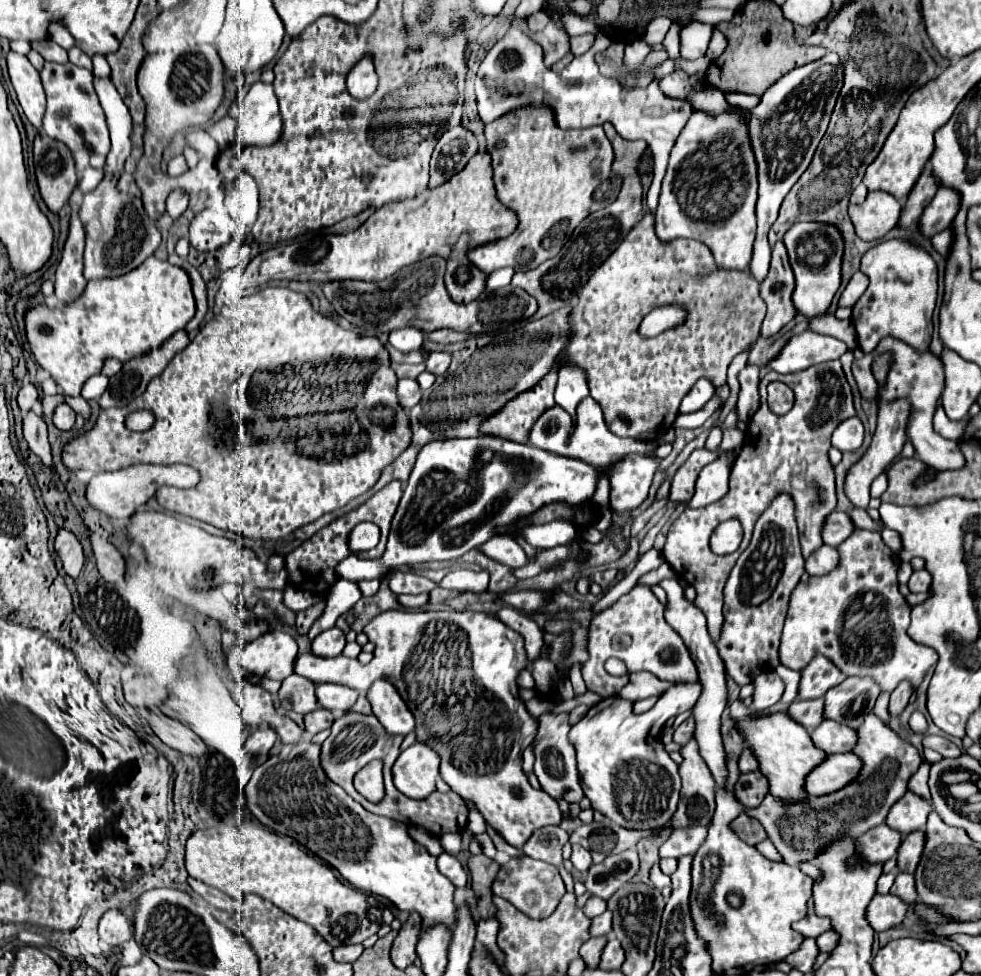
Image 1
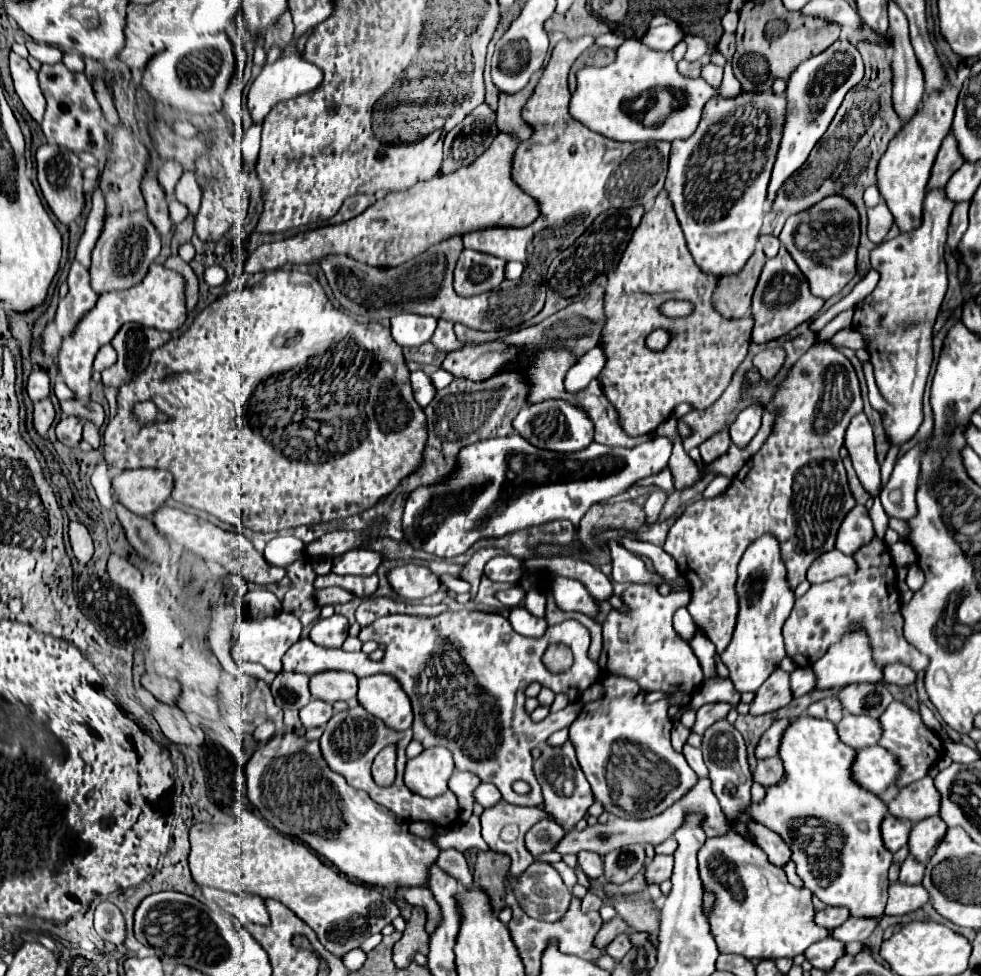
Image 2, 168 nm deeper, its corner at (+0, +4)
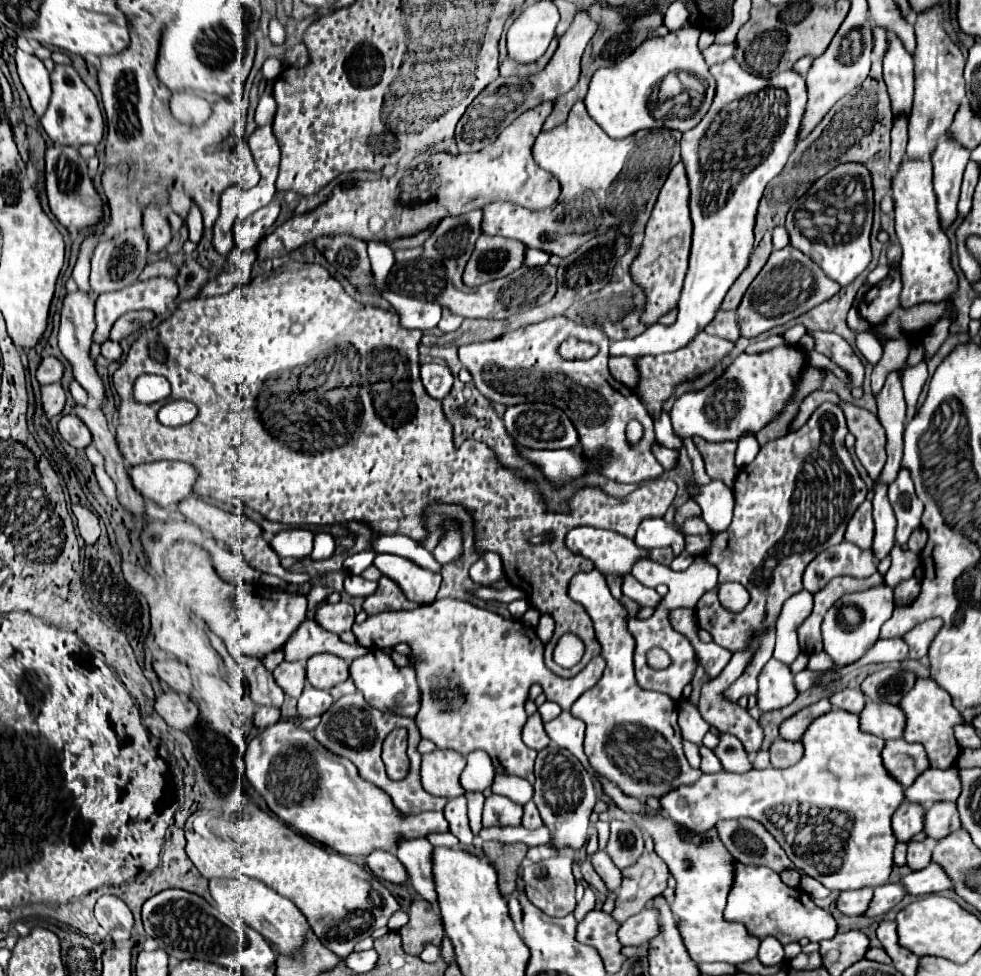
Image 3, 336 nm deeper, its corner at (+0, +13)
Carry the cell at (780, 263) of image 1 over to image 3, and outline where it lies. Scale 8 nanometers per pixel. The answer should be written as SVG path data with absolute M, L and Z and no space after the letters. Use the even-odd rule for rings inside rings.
M784 247L780 251L774 251L764 265L764 269L758 273L754 283L750 283L748 291L744 293L740 305L738 305L738 327L742 337L758 337L760 333L784 325L806 311L814 309L816 305L828 301L834 297L842 287L828 279L822 269L804 253L800 253L794 247Z

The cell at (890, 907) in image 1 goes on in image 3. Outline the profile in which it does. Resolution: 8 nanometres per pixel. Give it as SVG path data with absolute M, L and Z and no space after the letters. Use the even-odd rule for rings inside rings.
M934 861L928 867L906 875L902 883L912 895L932 895L932 893L942 893L952 887L952 881L948 881L946 873Z

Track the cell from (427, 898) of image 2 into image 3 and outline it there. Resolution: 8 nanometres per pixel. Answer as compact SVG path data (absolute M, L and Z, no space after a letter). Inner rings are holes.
M384 851L370 853L366 857L366 865L372 869L372 873L376 877L382 877L386 881L392 881L392 883L408 881L408 873L406 873L404 865L394 857L394 853L384 853Z

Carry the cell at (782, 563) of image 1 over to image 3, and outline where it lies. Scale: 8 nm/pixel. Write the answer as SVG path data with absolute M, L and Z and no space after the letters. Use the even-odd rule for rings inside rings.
M746 647L746 649L742 649L742 651L736 651L736 653L732 655L730 663L728 663L728 665L724 667L724 671L720 673L720 677L714 677L714 679L710 679L710 681L706 681L706 683L702 685L702 689L700 689L700 701L698 701L698 711L700 711L700 715L704 717L704 721L710 723L710 725L712 725L714 729L718 729L720 733L730 733L730 735L738 737L738 739L742 741L748 757L754 759L754 757L758 755L760 747L762 747L764 731L762 731L760 723L758 723L746 709L738 707L738 703L728 701L726 695L724 695L726 689L742 675L742 671L744 671L744 667L748 665L750 657L752 657L752 647Z

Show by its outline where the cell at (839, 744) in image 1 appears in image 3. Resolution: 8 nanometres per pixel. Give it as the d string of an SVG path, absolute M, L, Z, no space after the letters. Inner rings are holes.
M872 703L860 713L860 723L866 733L872 733L882 739L902 739L904 735L904 711L892 703Z

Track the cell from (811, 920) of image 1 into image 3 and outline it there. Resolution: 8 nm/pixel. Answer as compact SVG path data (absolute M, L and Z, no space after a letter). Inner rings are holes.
M858 889L858 891L844 891L838 899L838 909L844 915L864 915L870 901L874 897L874 889Z

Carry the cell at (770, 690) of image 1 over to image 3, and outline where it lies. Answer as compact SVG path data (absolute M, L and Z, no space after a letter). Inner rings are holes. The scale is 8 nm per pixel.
M770 659L758 677L758 707L760 711L776 711L796 699L790 667Z

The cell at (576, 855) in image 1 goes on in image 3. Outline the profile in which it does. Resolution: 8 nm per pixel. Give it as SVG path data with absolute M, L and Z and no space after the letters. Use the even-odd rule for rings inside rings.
M598 851L596 855L590 857L590 861L592 861L596 873L604 879L608 891L618 893L618 889L620 889L620 885L622 885L622 873L620 873L620 869L612 863L612 859L610 859L604 851Z

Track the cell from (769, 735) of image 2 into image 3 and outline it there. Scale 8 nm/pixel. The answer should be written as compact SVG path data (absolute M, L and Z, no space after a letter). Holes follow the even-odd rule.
M822 699L822 701L806 707L806 709L802 709L800 713L796 713L794 717L790 717L788 721L784 721L784 723L780 725L780 737L788 739L788 741L798 741L798 739L804 735L804 731L808 729L808 725L810 725L816 717L820 717L820 715L832 711L832 709L834 709L834 707L832 707L832 703L830 703L828 699Z

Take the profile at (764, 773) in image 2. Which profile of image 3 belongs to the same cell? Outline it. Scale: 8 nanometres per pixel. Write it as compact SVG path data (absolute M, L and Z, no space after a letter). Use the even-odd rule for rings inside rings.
M776 739L776 741L770 745L772 767L778 767L778 769L796 765L802 755L804 755L802 741L784 741L784 739Z

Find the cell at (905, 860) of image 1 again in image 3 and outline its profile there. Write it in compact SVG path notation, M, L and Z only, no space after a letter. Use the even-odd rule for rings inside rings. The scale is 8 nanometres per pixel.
M940 801L934 803L928 811L926 811L926 821L924 821L924 831L928 833L928 837L932 839L942 839L954 831L958 831L960 825L960 817L956 813L956 803L950 801Z

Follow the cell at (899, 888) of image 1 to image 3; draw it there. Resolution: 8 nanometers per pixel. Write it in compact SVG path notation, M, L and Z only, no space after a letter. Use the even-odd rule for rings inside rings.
M908 841L908 867L918 871L924 869L930 863L930 847L926 843L918 841Z

